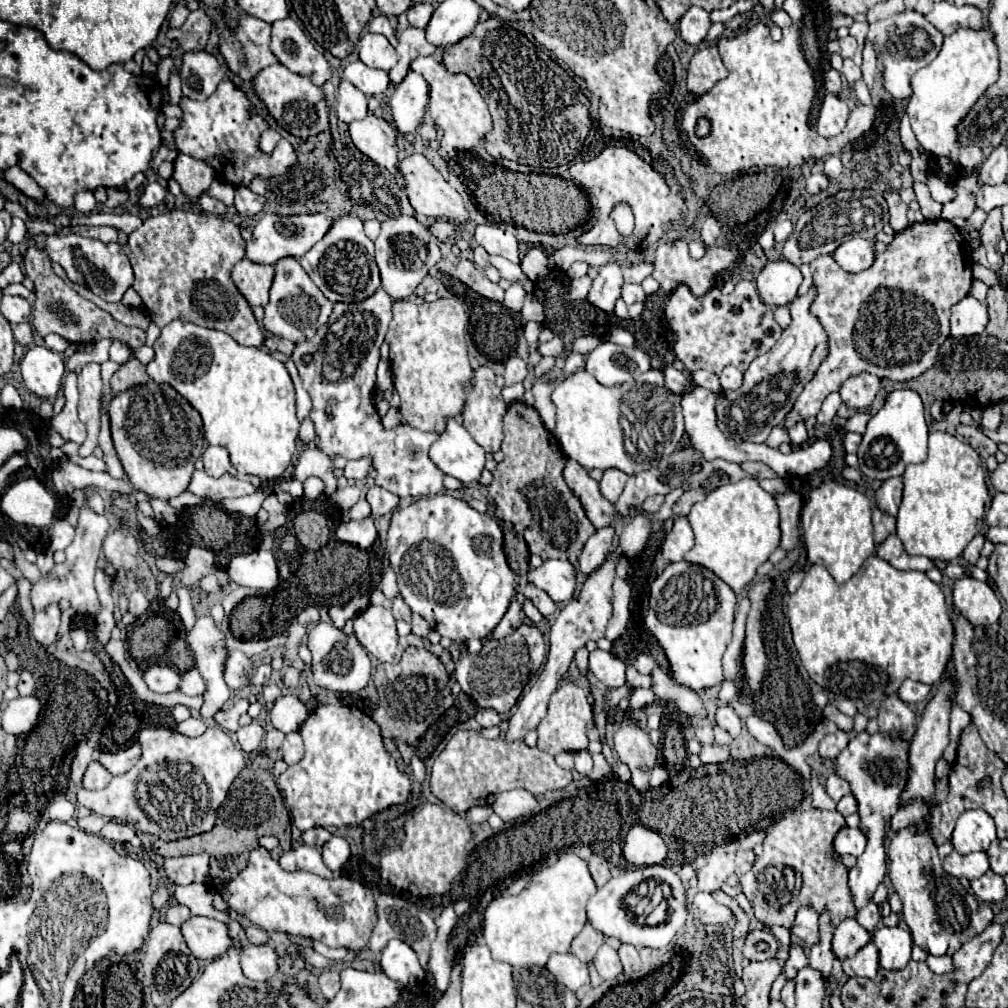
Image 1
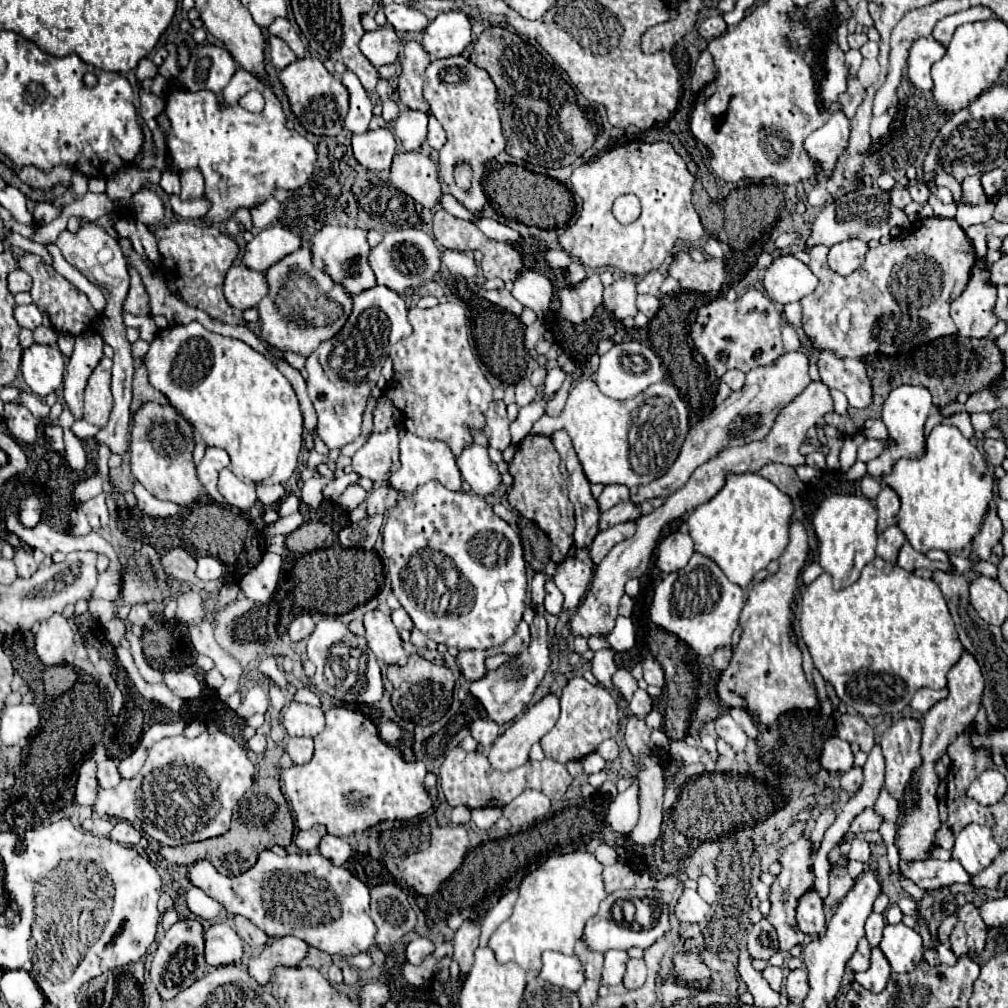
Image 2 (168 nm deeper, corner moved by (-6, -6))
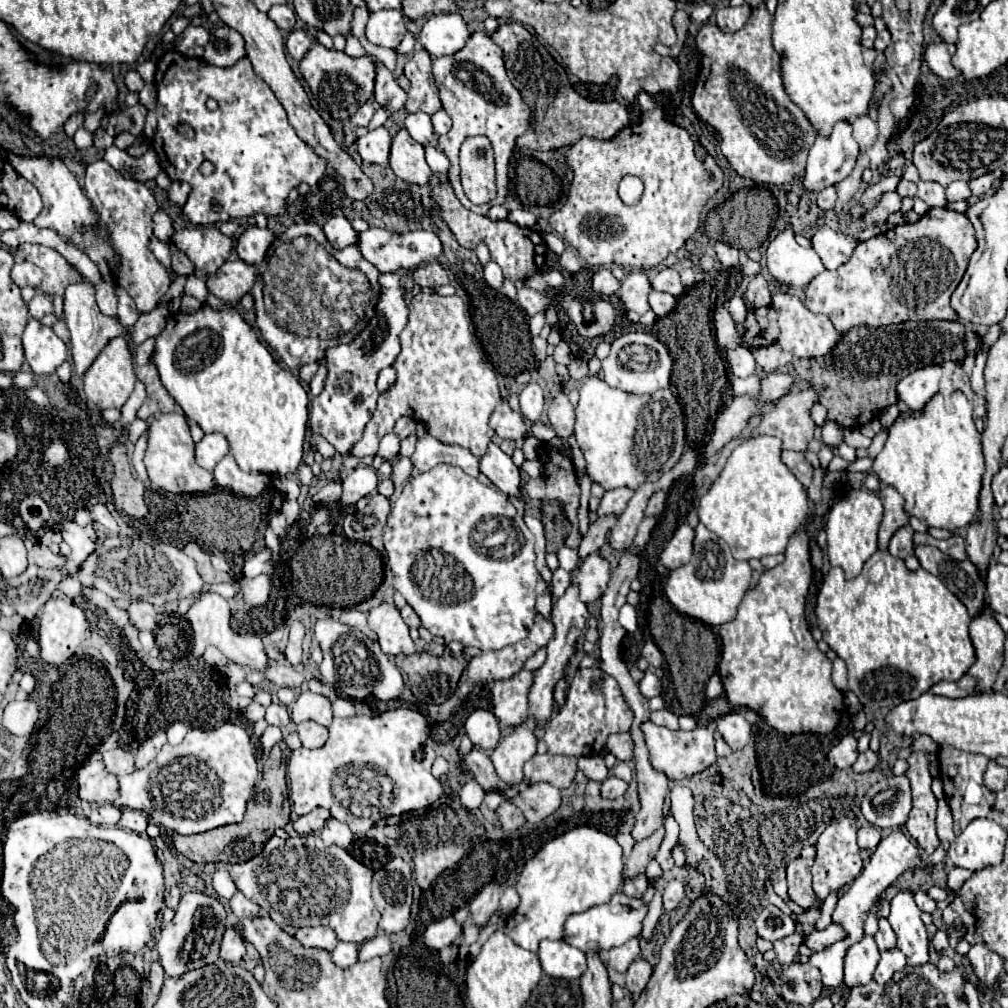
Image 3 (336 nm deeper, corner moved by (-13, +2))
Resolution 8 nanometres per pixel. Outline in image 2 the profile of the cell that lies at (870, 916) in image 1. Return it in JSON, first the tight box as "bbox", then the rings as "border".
{"bbox":[866,913,886,947],"border":[[[872,913],[866,921],[866,939],[870,943],[870,947],[878,947],[880,945],[880,939],[882,939],[882,929],[886,925],[886,919],[884,915],[878,915],[878,913]]]}

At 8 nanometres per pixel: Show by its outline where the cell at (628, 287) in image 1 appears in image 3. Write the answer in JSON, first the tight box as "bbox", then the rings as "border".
{"bbox":[649,291,675,317],"border":[[[651,291],[651,293],[649,293],[649,305],[651,305],[651,309],[655,311],[657,317],[663,317],[663,315],[667,315],[667,313],[673,309],[675,297],[669,295],[669,293]]]}

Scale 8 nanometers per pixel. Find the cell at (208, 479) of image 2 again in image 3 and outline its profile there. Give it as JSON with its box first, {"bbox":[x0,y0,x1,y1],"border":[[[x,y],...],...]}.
{"bbox":[195,433,229,471],"border":[[[219,433],[205,435],[203,441],[199,441],[197,449],[195,449],[197,463],[203,469],[207,469],[207,471],[213,471],[213,467],[217,465],[217,461],[221,461],[221,457],[225,457],[227,453],[229,453],[229,443]]]}

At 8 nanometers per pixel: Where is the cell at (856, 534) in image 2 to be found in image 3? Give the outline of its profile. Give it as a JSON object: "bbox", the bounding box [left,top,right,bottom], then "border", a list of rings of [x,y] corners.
{"bbox":[825,487,883,579],"border":[[[861,487],[831,505],[825,531],[827,531],[827,555],[829,563],[841,567],[845,571],[845,579],[857,577],[861,573],[865,561],[877,551],[877,529],[883,517],[883,505],[877,493]]]}

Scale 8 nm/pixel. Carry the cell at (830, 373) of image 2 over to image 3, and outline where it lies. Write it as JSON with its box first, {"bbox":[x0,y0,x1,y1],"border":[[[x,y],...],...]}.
{"bbox":[773,293,841,359],"border":[[[773,293],[773,307],[779,309],[779,327],[781,327],[781,335],[779,341],[775,343],[781,349],[791,351],[795,357],[805,357],[805,359],[817,359],[817,357],[825,357],[829,355],[841,341],[841,335],[835,331],[833,323],[829,321],[829,317],[825,315],[815,315],[811,313],[795,295],[787,295],[787,293]]]}

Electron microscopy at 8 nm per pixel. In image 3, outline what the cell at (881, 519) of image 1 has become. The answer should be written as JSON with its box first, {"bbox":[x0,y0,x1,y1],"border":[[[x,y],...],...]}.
{"bbox":[889,525,913,559],"border":[[[905,525],[901,529],[897,529],[897,533],[891,537],[889,541],[889,553],[901,559],[907,559],[909,555],[913,555],[913,529],[911,525]]]}

